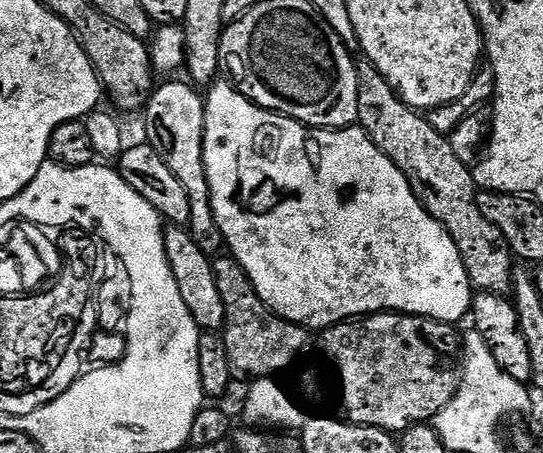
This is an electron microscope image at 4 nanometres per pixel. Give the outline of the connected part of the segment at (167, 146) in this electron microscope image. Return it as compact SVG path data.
M192 83L185 84L165 84L154 87L148 104L143 109L145 115L145 136L144 139L155 150L155 154L159 154L159 158L163 158L163 162L167 162L167 170L171 170L171 174L175 174L175 178L179 178L184 192L187 194L187 202L191 202L191 218L187 225L189 233L195 238L195 246L199 246L199 250L210 254L217 254L222 251L225 239L219 230L219 226L215 222L215 214L211 206L211 190L207 186L207 170L203 162L203 138L205 137L205 102L200 92Z

